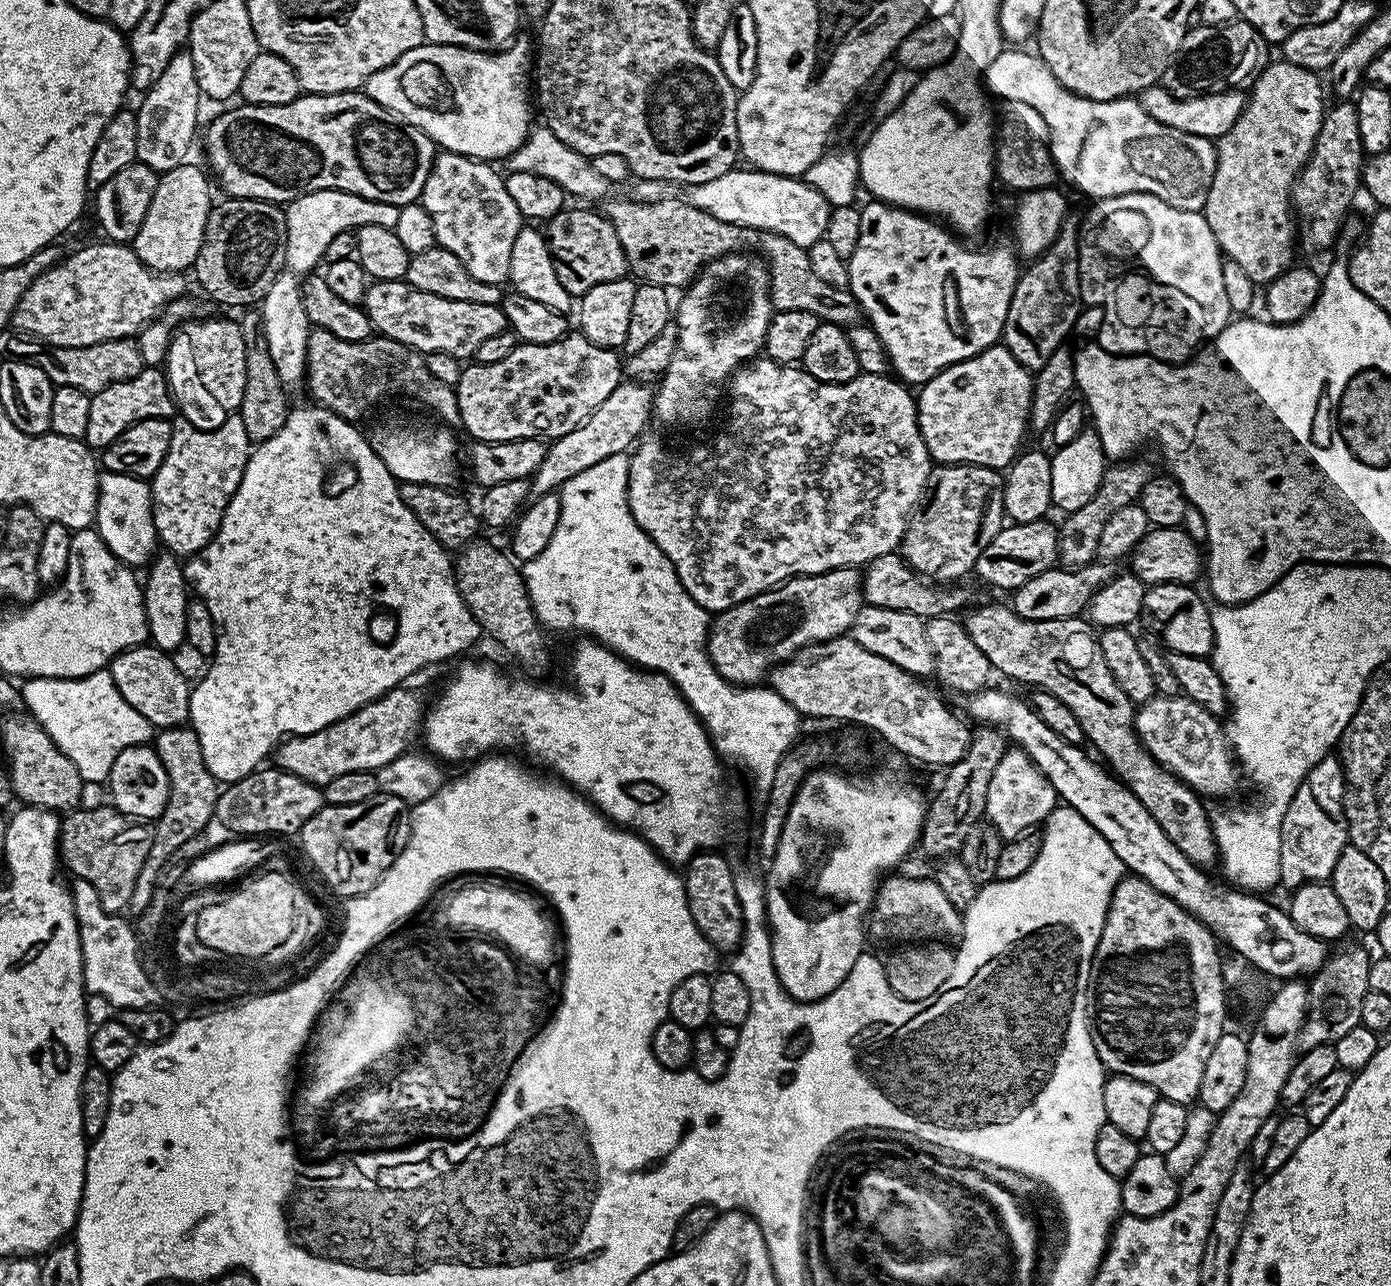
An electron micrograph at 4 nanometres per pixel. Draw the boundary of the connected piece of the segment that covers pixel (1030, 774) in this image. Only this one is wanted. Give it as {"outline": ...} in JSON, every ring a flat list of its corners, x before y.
{"outline":[[1015,746,1009,747,1002,754,1002,762,994,770,994,778,990,778,990,790,986,795,984,816,987,823,995,826,996,833,1005,841,1012,840,1016,836,1025,835,1035,826,1043,825,1058,807,1058,797,1054,786,1034,766,1032,759,1024,751]]}

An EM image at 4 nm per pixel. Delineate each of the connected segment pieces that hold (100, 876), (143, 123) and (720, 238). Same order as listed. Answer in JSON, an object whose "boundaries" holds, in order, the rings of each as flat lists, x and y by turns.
{"boundaries":[[[84,806,67,813,60,821,58,856,63,867,65,864,73,872,71,875,75,879,90,882,94,890,98,890,107,912,120,914,127,909,142,862,146,862,146,854,150,854,153,825,138,819,131,820,114,806,107,807]],[[181,50,170,58,166,70,158,74,158,82,154,82,147,92,143,93,140,108,135,109,138,122,137,161,157,174,174,170,174,166,185,163,189,159,188,151,192,148,192,139,196,136,196,119,200,116,200,100,202,93,198,86,198,78,194,70,192,54]],[[608,198,603,201,602,211,614,226,614,232,618,234,618,242,622,242,622,250,628,259,628,267,633,277,639,278,646,284,657,284,669,290,675,288,683,289,692,283,700,275,704,265,720,256,729,255,737,250,743,249,744,243,754,236,753,229,739,228,736,224,722,222,714,218,709,212,698,210,694,205,688,203,687,199,668,200,612,200]]]}

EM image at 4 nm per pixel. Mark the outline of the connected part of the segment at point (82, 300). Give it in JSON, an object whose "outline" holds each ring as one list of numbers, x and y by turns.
{"outline":[[88,244,73,256,65,255,59,264,47,268,22,294,12,315,11,327,21,334,39,338,53,348,81,348,107,340,126,340,135,337,151,324,184,293,184,276,179,272,154,272,147,268,128,244]]}

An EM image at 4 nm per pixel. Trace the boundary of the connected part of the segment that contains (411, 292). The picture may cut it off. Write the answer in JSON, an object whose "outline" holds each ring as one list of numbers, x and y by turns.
{"outline":[[405,279,369,283,362,307,379,335,402,342,421,354,441,352,456,356,462,362,475,357,478,346,482,346,486,338,494,338,494,334,502,334,508,328,508,319,500,304,454,302,450,298,438,298,438,294,414,290]]}

